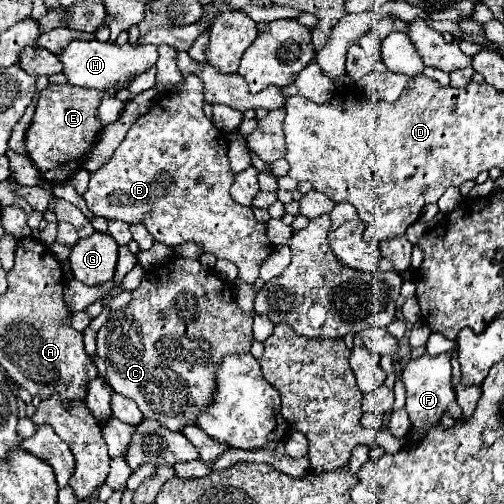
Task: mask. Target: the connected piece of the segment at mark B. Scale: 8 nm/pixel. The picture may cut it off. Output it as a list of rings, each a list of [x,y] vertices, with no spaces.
[[[188,75],[182,81],[182,89],[160,97],[146,115],[140,115],[114,151],[112,159],[90,175],[84,199],[94,215],[104,219],[120,219],[126,223],[142,223],[156,241],[168,247],[194,241],[204,247],[204,253],[212,253],[216,259],[234,263],[238,267],[238,277],[244,283],[256,283],[260,263],[264,263],[274,247],[266,235],[266,223],[262,225],[256,221],[250,207],[244,207],[230,197],[234,173],[228,165],[226,135],[220,133],[204,115],[202,89],[204,83],[196,75]]]

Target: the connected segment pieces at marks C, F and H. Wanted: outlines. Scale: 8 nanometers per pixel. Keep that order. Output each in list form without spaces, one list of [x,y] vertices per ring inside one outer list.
[[[174,257],[172,261],[148,271],[140,287],[134,291],[134,301],[118,313],[112,311],[110,319],[100,327],[96,335],[98,357],[104,359],[108,385],[116,393],[136,401],[146,419],[154,419],[162,427],[182,433],[184,427],[196,425],[198,415],[202,415],[208,409],[208,403],[212,403],[212,395],[216,393],[216,371],[220,369],[222,359],[250,351],[254,341],[252,315],[246,315],[238,307],[232,285],[220,279],[212,269],[202,267],[200,261]]]
[[[442,353],[438,357],[422,355],[420,359],[408,361],[404,365],[404,371],[402,371],[402,381],[404,381],[404,389],[406,389],[406,413],[412,421],[412,429],[410,429],[410,435],[408,435],[412,441],[422,439],[426,429],[440,423],[440,419],[444,415],[460,419],[462,411],[456,403],[456,393],[454,393],[454,387],[452,387],[450,353]]]
[[[74,39],[62,55],[58,55],[60,61],[64,63],[64,75],[68,77],[68,83],[78,85],[78,87],[94,87],[98,91],[104,91],[104,107],[98,109],[100,113],[100,125],[108,127],[110,123],[116,121],[118,113],[122,111],[122,101],[114,97],[116,91],[128,89],[128,85],[144,71],[156,65],[158,61],[158,51],[154,45],[122,45],[118,47],[116,43],[100,43],[100,41],[78,41]]]

